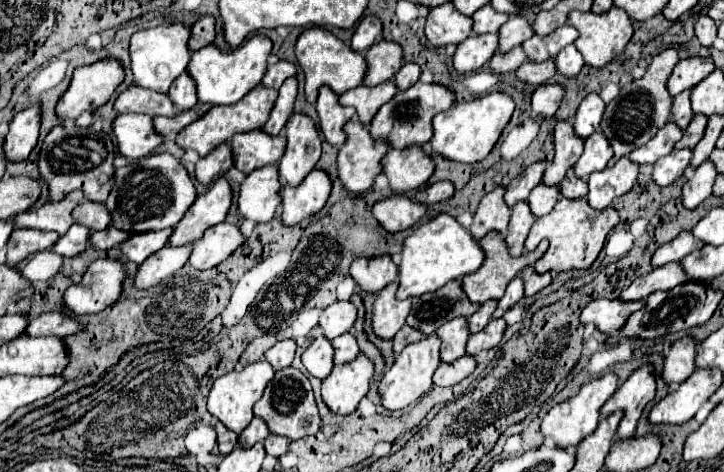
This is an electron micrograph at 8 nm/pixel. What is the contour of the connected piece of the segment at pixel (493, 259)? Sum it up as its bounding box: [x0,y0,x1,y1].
[462,232,548,304]

